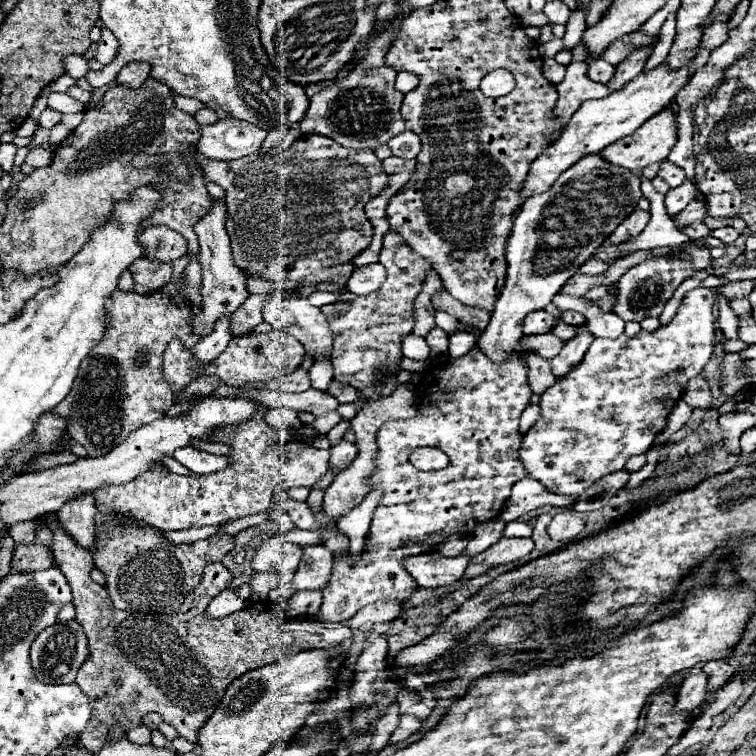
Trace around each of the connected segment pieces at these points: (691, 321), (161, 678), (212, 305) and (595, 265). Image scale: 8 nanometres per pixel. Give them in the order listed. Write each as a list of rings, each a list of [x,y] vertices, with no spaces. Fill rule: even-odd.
[[[696,288],[686,292],[674,320],[654,332],[640,330],[634,338],[626,334],[614,340],[594,338],[582,362],[542,394],[542,414],[522,436],[522,446],[518,450],[528,476],[538,480],[550,494],[580,496],[604,474],[622,470],[632,456],[646,454],[654,438],[664,430],[668,414],[680,402],[688,380],[698,376],[712,358],[716,346],[714,298],[716,288]]]
[[[48,514],[46,520],[54,532],[52,552],[56,564],[64,572],[74,594],[76,620],[82,624],[90,642],[90,658],[78,670],[76,684],[88,696],[92,708],[88,726],[80,734],[80,744],[92,754],[98,754],[104,746],[114,722],[120,722],[124,730],[130,730],[138,726],[148,712],[158,712],[180,736],[198,744],[200,728],[218,708],[226,688],[238,676],[308,648],[324,648],[330,656],[336,656],[332,648],[352,638],[352,630],[344,628],[340,622],[288,618],[270,602],[250,604],[248,608],[218,620],[206,618],[210,600],[228,588],[232,580],[232,574],[220,562],[204,568],[200,586],[184,600],[176,614],[118,610],[110,602],[106,588],[90,578],[90,570],[94,568],[92,552],[76,546],[72,536],[60,530],[56,514]]]
[[[212,198],[212,210],[208,210],[208,214],[204,214],[204,218],[200,218],[200,222],[196,222],[194,232],[198,236],[200,242],[200,264],[202,264],[202,314],[194,316],[192,326],[196,330],[196,334],[208,336],[212,332],[212,324],[216,322],[218,316],[222,314],[232,314],[236,312],[242,302],[248,298],[248,288],[246,288],[246,276],[244,272],[234,266],[232,260],[232,250],[230,250],[230,238],[226,234],[224,222],[226,222],[226,214],[228,208],[224,204],[224,200],[216,200]]]
[[[590,258],[584,266],[580,266],[580,272],[588,274],[588,276],[598,276],[598,274],[606,272],[606,264],[600,262],[600,260],[596,260],[596,258]]]

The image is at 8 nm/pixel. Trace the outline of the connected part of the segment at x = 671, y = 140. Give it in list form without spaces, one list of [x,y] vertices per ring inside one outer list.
[[[664,108],[662,112],[658,112],[656,116],[652,116],[648,122],[644,122],[634,134],[624,136],[620,140],[616,140],[612,146],[606,146],[602,150],[602,156],[622,168],[628,168],[630,172],[642,172],[646,166],[654,164],[654,162],[662,162],[668,158],[670,150],[676,146],[678,142],[678,126],[676,126],[676,112],[672,108]]]

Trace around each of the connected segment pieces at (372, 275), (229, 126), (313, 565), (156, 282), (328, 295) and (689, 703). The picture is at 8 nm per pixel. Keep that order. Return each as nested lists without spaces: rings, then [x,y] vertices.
[[[382,264],[360,266],[360,268],[354,268],[346,284],[346,290],[356,296],[364,296],[378,290],[384,284],[384,280],[386,280],[386,268]]]
[[[216,120],[214,124],[200,124],[198,150],[212,160],[236,160],[258,152],[266,136],[268,130],[244,120]]]
[[[304,546],[302,560],[292,578],[292,588],[300,590],[320,590],[332,572],[332,552],[324,546]]]
[[[148,258],[136,260],[130,268],[130,274],[134,276],[134,288],[138,294],[150,294],[152,290],[158,290],[164,286],[172,276],[172,262],[152,262]]]
[[[314,292],[308,298],[308,302],[312,302],[314,306],[324,306],[324,304],[332,304],[338,296],[340,296],[340,292]]]
[[[698,672],[698,674],[690,674],[680,684],[674,700],[674,712],[692,712],[702,704],[706,692],[706,678],[708,676],[704,672]]]

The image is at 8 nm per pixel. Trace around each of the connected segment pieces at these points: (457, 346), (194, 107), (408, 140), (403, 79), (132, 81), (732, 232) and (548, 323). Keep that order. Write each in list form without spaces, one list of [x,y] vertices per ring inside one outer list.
[[[454,332],[450,336],[450,350],[448,354],[452,358],[458,358],[458,356],[464,356],[472,346],[474,346],[476,338],[472,334],[466,334],[466,332]]]
[[[174,96],[174,104],[176,104],[180,110],[184,110],[184,112],[188,112],[188,114],[192,114],[192,116],[204,106],[200,100],[196,100],[196,98],[184,98],[184,96]]]
[[[406,130],[404,134],[398,134],[396,138],[392,138],[388,142],[388,146],[394,156],[416,158],[420,152],[420,138],[418,138],[418,134],[412,134],[410,130]]]
[[[398,72],[398,76],[396,76],[396,90],[398,92],[406,94],[406,92],[414,90],[416,86],[418,86],[418,78],[414,74],[410,74],[410,72]]]
[[[132,62],[120,70],[120,74],[116,76],[116,84],[128,88],[140,88],[146,78],[148,78],[148,66],[144,62]]]
[[[722,226],[722,228],[718,228],[718,230],[712,230],[710,234],[712,234],[714,238],[720,238],[720,240],[728,242],[728,244],[734,244],[734,242],[736,242],[736,238],[740,236],[740,234],[738,234],[738,230],[736,230],[736,228],[732,228],[732,226]]]
[[[536,310],[536,312],[528,314],[528,318],[524,318],[522,330],[524,330],[524,334],[544,334],[544,332],[550,332],[554,324],[556,324],[554,316],[550,316],[544,310]]]

